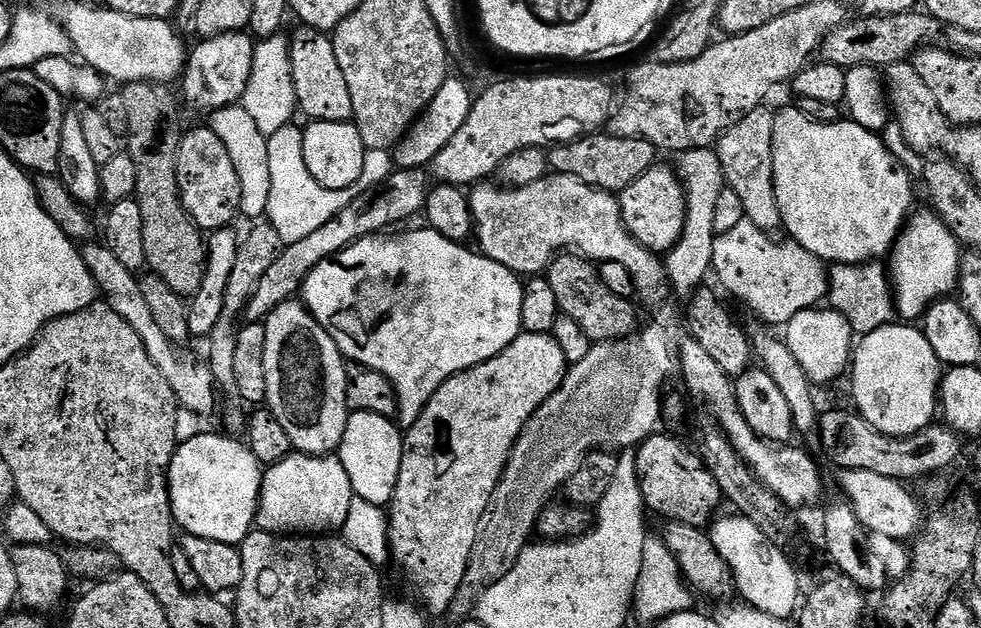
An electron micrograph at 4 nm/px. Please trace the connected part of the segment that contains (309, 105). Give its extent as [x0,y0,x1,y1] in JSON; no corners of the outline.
[290,26,354,122]

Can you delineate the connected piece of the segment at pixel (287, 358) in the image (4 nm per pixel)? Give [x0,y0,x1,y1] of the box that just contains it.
[263,299,350,456]

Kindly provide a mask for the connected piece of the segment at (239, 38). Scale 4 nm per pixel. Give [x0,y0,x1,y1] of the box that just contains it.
[182,31,256,114]

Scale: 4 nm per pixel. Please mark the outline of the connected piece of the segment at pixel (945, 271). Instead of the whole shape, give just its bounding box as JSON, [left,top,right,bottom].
[890,208,962,322]

